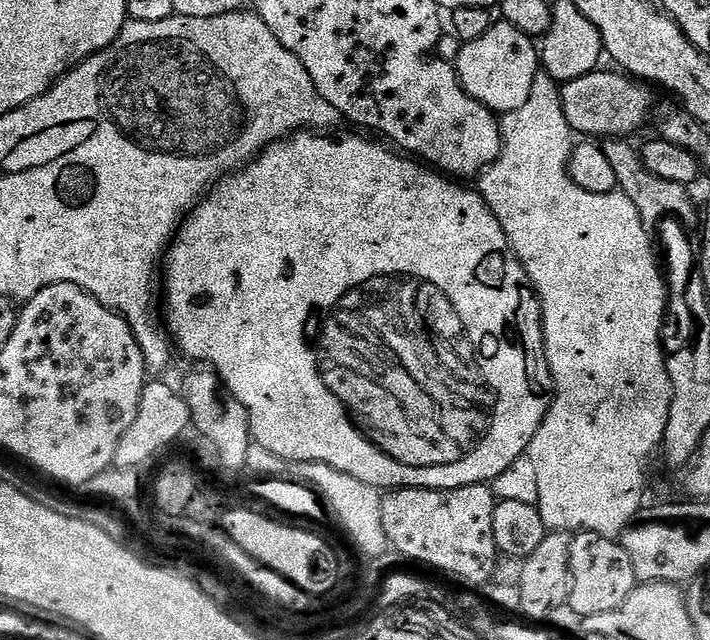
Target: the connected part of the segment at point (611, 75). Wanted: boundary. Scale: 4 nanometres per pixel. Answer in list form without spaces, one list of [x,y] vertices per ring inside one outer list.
[[[597,70],[565,83],[560,89],[562,110],[573,133],[584,138],[632,138],[652,108],[652,96],[643,83],[619,71]]]

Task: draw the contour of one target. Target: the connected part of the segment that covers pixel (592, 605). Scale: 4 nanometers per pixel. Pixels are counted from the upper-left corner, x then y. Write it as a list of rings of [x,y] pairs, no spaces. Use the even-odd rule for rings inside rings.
[[[578,532],[572,536],[570,571],[572,589],[567,607],[582,617],[606,614],[620,608],[638,583],[634,566],[630,563],[630,554],[626,554],[623,543],[593,532]]]

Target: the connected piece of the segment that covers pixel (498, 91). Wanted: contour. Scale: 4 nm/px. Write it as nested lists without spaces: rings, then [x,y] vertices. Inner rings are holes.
[[[507,22],[493,23],[492,28],[482,34],[482,38],[463,45],[454,67],[466,94],[497,114],[526,106],[534,90],[534,78],[542,72],[537,41]]]

